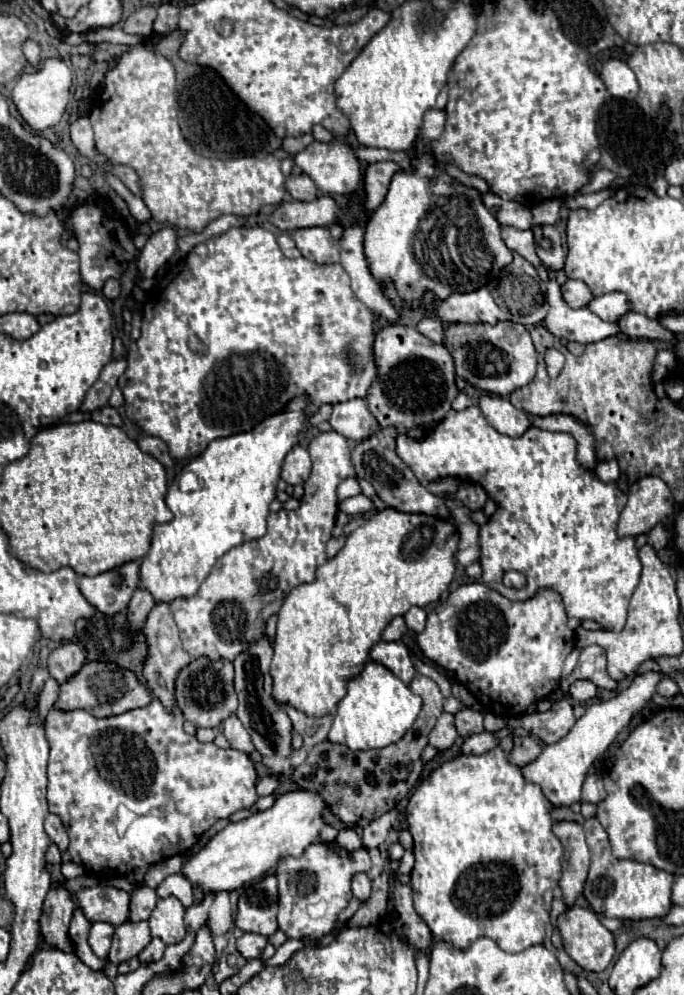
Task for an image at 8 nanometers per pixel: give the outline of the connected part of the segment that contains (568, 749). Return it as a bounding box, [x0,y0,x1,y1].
[520,673,664,807]

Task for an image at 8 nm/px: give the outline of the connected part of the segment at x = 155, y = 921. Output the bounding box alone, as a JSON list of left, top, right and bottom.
[150,897,184,945]

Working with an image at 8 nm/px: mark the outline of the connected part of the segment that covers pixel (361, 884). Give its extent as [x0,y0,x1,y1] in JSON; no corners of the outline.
[352,873,370,901]

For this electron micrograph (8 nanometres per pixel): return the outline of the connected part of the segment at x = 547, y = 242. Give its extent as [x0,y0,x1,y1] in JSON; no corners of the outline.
[534,225,566,271]

